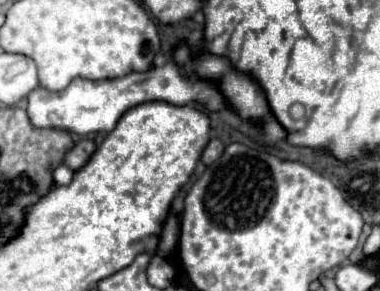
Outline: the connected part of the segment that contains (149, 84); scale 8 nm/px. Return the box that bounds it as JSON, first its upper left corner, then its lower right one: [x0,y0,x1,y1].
[26,59,226,135]

